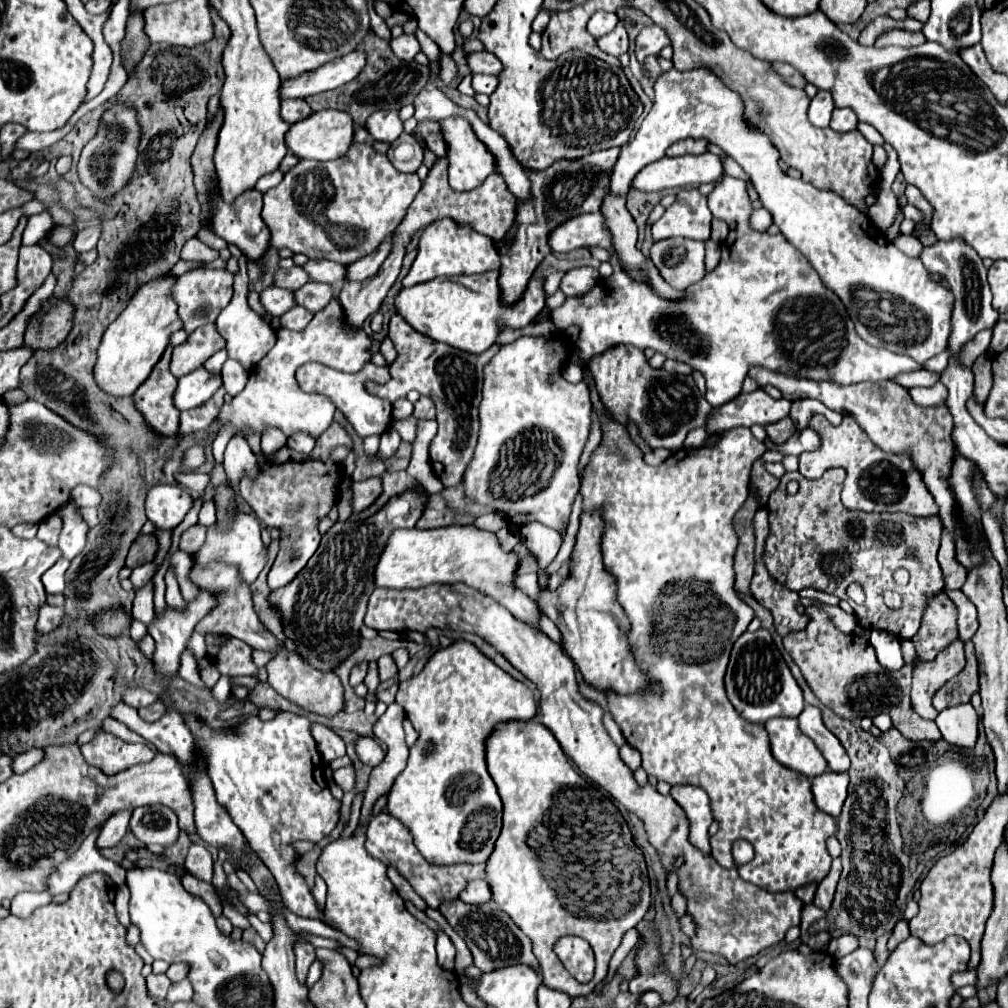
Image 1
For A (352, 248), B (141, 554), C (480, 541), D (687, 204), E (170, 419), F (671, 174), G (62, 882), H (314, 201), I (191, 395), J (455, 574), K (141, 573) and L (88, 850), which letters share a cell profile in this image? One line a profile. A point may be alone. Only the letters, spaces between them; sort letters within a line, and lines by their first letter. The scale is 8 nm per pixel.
A H
B
C J
D
E
F
G L
I
K

